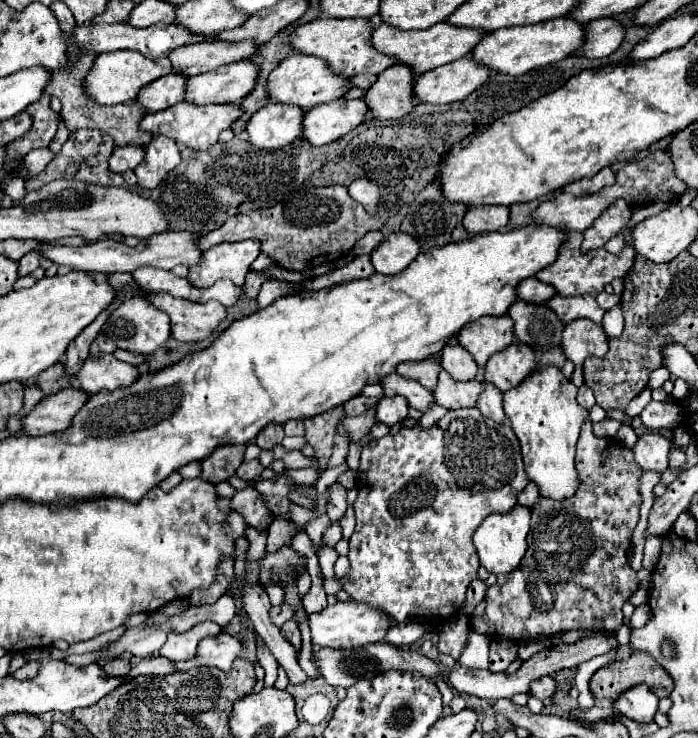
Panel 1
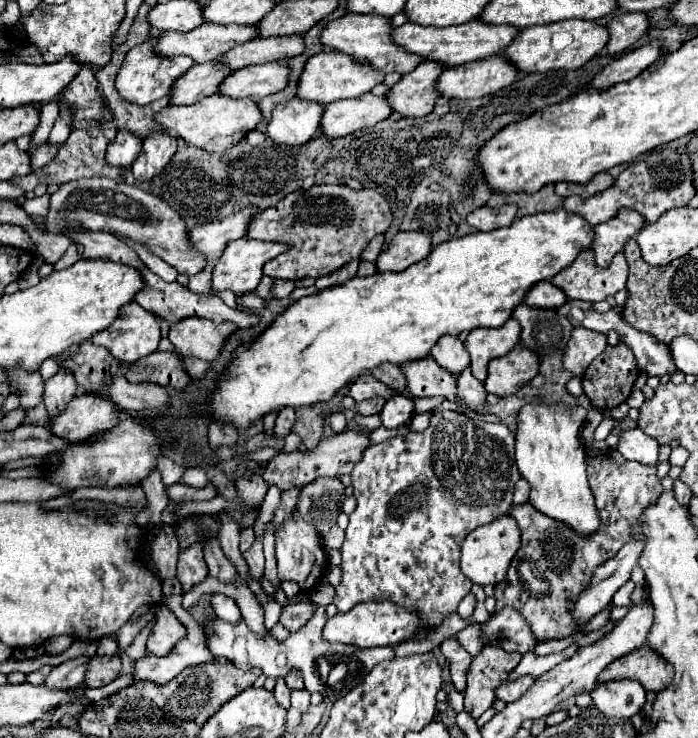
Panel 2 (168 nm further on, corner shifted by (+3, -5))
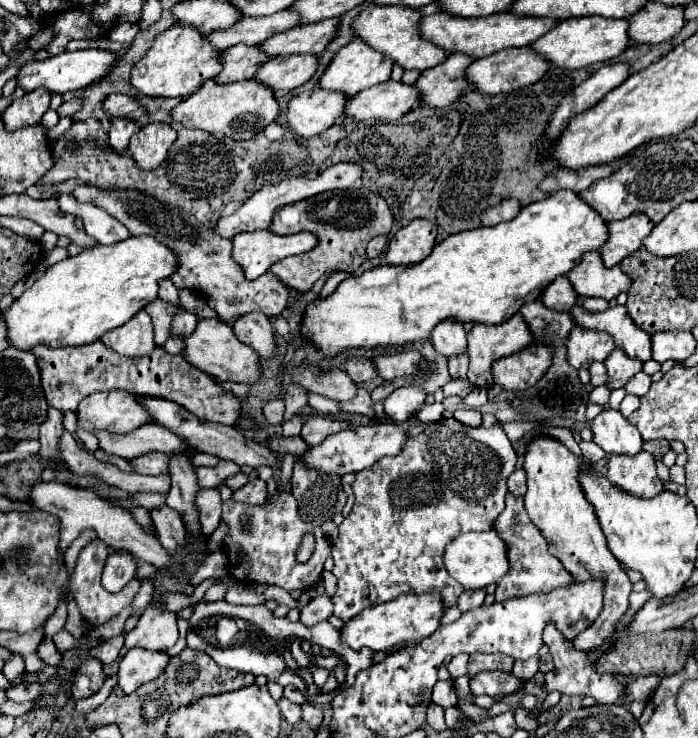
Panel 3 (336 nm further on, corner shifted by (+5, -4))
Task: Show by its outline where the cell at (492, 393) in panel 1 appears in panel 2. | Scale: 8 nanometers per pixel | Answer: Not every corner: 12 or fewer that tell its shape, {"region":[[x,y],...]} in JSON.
{"region":[[463,369],[457,397],[471,407],[485,405],[485,387]]}

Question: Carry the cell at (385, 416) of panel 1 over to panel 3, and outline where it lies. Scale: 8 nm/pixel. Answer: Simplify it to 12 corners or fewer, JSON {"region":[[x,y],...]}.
{"region":[[419,386],[393,390],[383,402],[389,420],[403,424],[423,408]]}

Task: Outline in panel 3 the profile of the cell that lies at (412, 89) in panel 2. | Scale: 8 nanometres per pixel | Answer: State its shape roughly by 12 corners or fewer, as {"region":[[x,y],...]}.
{"region":[[451,54],[413,84],[419,104],[445,108],[467,88],[467,54]]}

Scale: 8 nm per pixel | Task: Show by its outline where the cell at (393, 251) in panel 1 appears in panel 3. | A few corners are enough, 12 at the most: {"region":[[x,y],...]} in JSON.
{"region":[[413,220],[387,246],[387,264],[407,266],[427,258],[437,228]]}

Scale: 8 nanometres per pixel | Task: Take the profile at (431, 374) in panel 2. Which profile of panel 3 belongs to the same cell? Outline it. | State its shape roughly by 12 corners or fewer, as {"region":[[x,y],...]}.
{"region":[[417,350],[377,356],[383,380],[415,376],[421,354]]}

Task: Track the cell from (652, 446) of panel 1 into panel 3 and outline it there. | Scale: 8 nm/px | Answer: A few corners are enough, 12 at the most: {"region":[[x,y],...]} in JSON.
{"region":[[617,410],[593,422],[593,442],[609,454],[639,454],[643,438]]}

